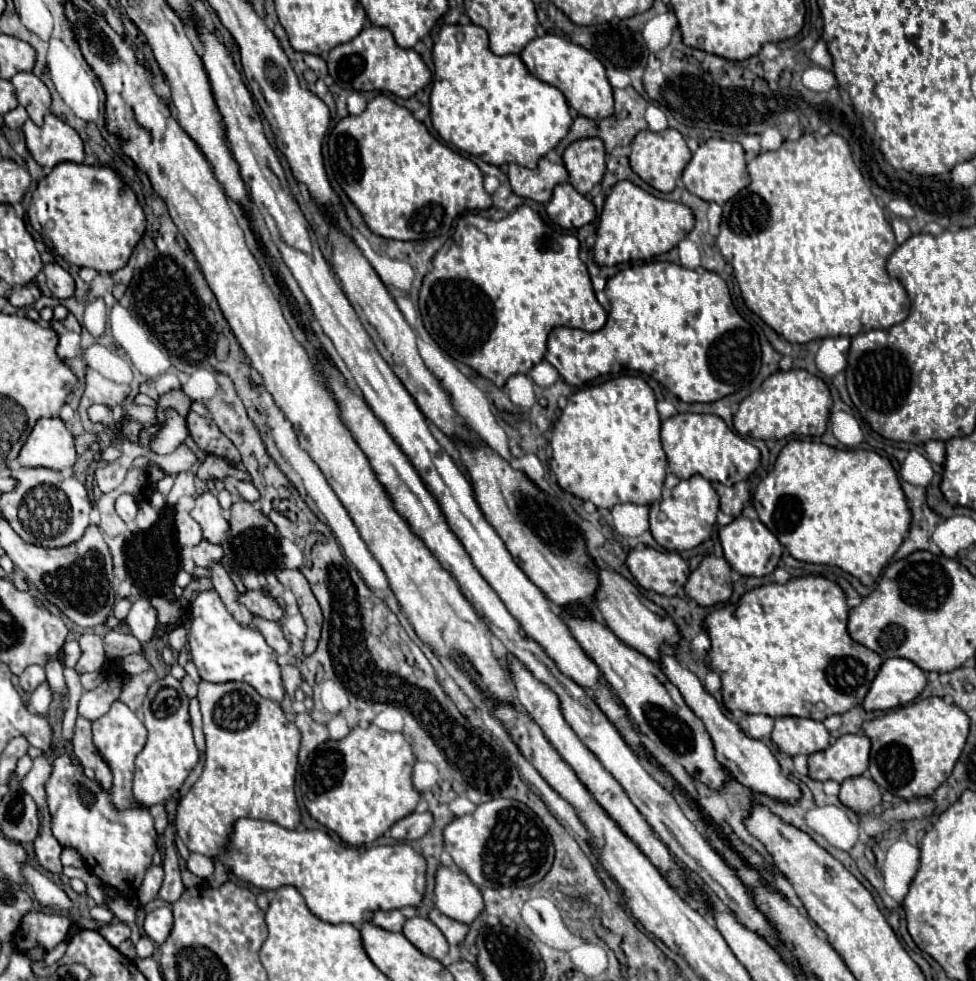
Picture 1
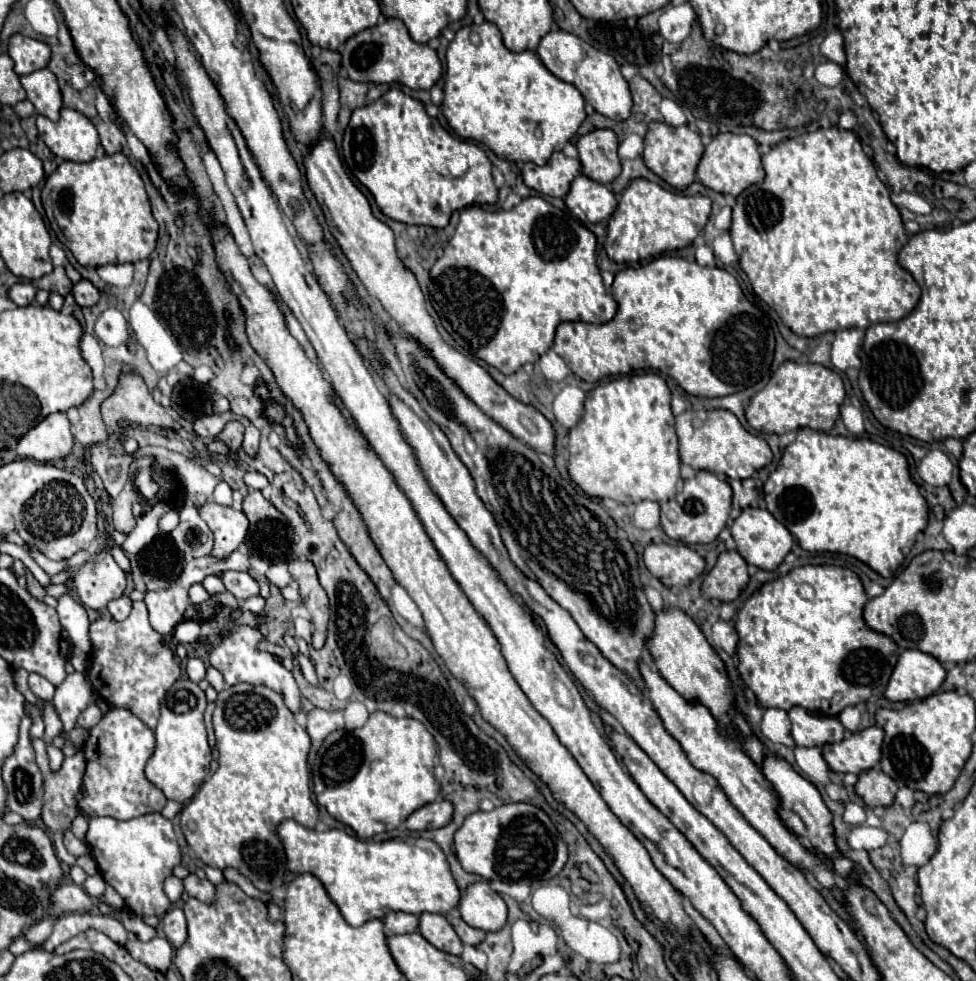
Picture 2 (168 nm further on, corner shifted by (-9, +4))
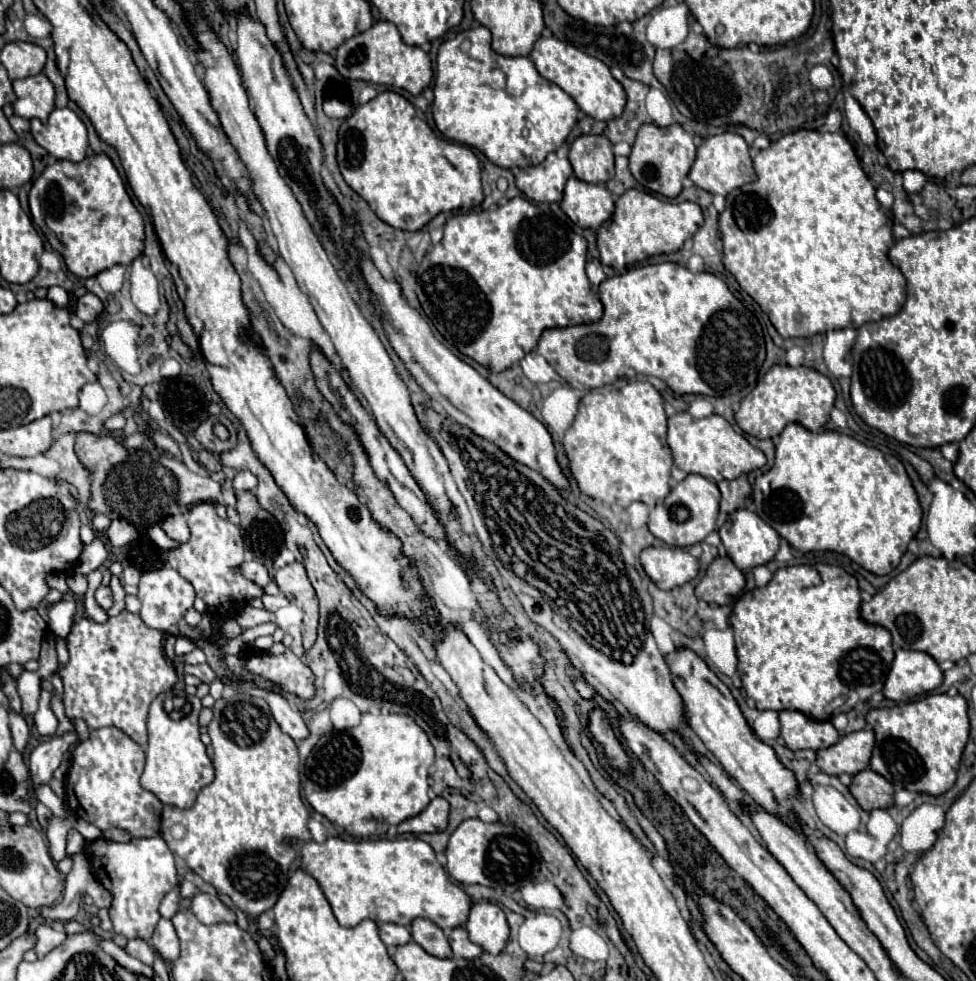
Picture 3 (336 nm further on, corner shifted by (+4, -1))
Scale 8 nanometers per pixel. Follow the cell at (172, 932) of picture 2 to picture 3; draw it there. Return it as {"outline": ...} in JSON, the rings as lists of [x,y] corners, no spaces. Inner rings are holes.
{"outline":[[[160,919],[150,943],[164,961],[176,961],[180,957],[180,941],[170,919]]]}

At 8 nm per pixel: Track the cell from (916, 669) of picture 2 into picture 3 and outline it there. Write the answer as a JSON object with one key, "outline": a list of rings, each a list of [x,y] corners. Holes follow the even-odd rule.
{"outline":[[[896,651],[890,675],[884,683],[884,695],[892,701],[912,701],[940,687],[944,673],[924,651]]]}

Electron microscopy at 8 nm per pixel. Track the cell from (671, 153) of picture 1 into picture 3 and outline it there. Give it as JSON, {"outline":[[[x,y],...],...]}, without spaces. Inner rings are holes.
{"outline":[[[654,123],[642,125],[630,153],[630,173],[646,189],[660,193],[664,197],[676,197],[682,191],[682,179],[688,175],[696,159],[696,145],[692,135],[678,123],[668,127],[658,127]]]}

